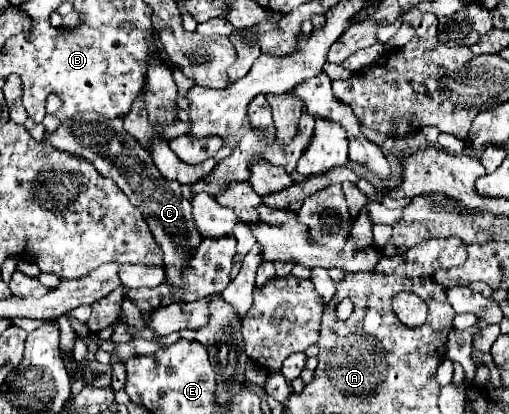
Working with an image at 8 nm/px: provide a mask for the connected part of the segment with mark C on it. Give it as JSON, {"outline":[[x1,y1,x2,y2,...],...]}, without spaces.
{"outline":[[86,112,86,116,64,120,58,130,46,134,44,140,58,150,66,150,70,154,86,158,102,176,118,184,118,188,130,198,130,202,140,208,154,240,162,248,166,280,170,282,170,286,182,290,182,272,186,270,196,244,200,244,202,240,192,218,192,204,182,196,182,184,176,180,166,180,158,172,150,154,134,138,130,138,130,134,126,134,122,120,106,120,100,114]]}

